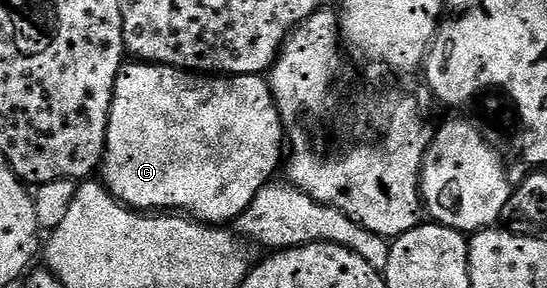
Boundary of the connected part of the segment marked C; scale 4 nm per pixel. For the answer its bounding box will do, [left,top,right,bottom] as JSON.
[103,60,287,226]

